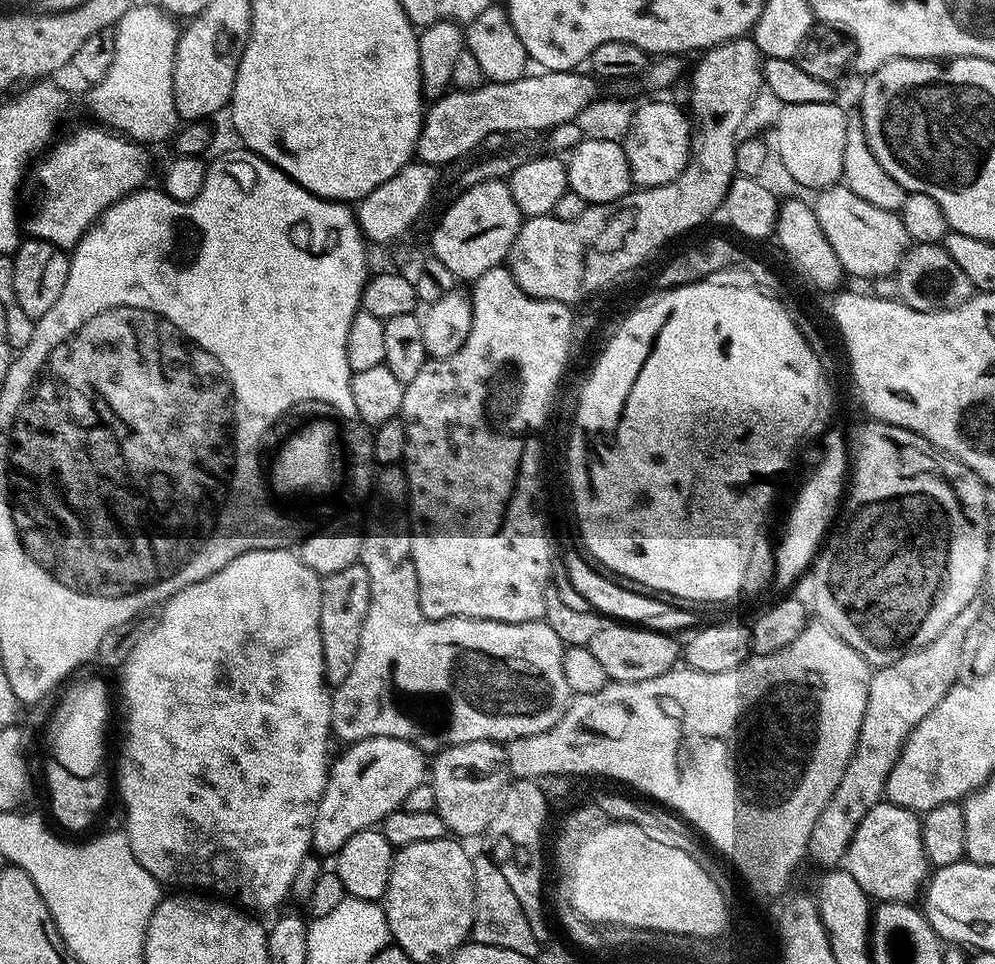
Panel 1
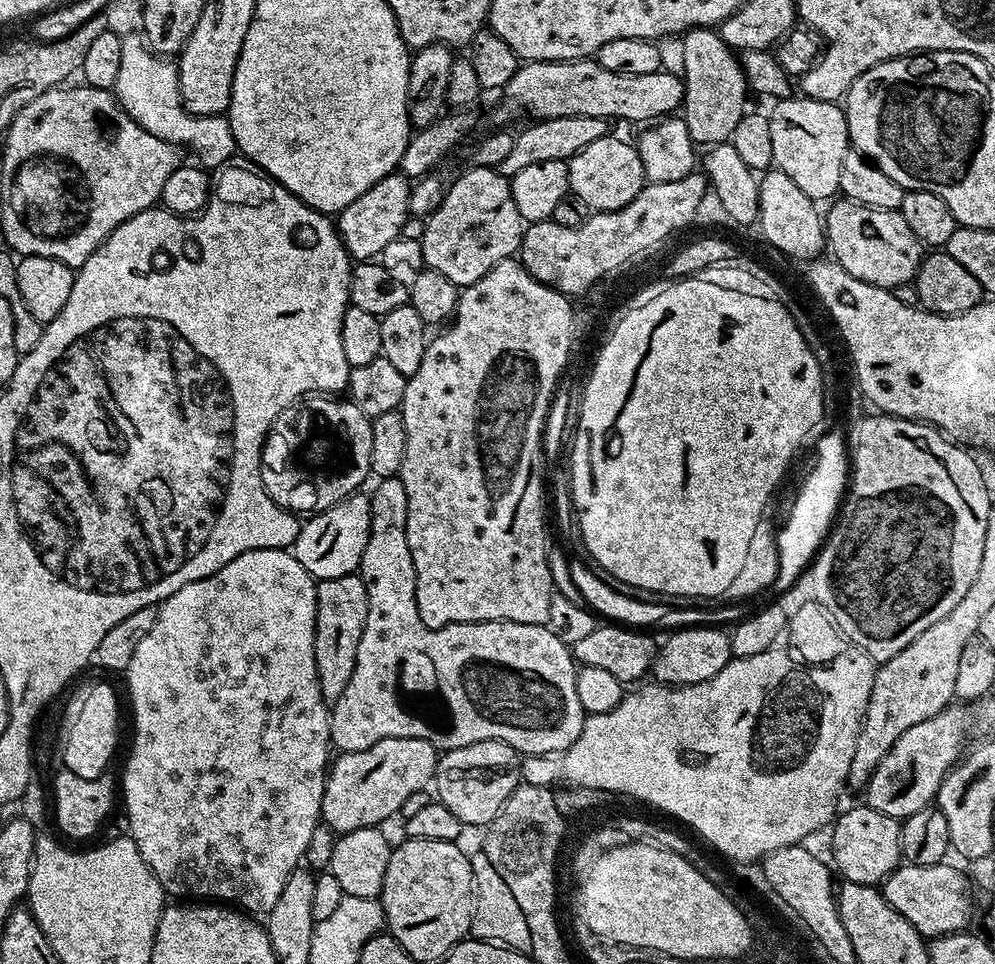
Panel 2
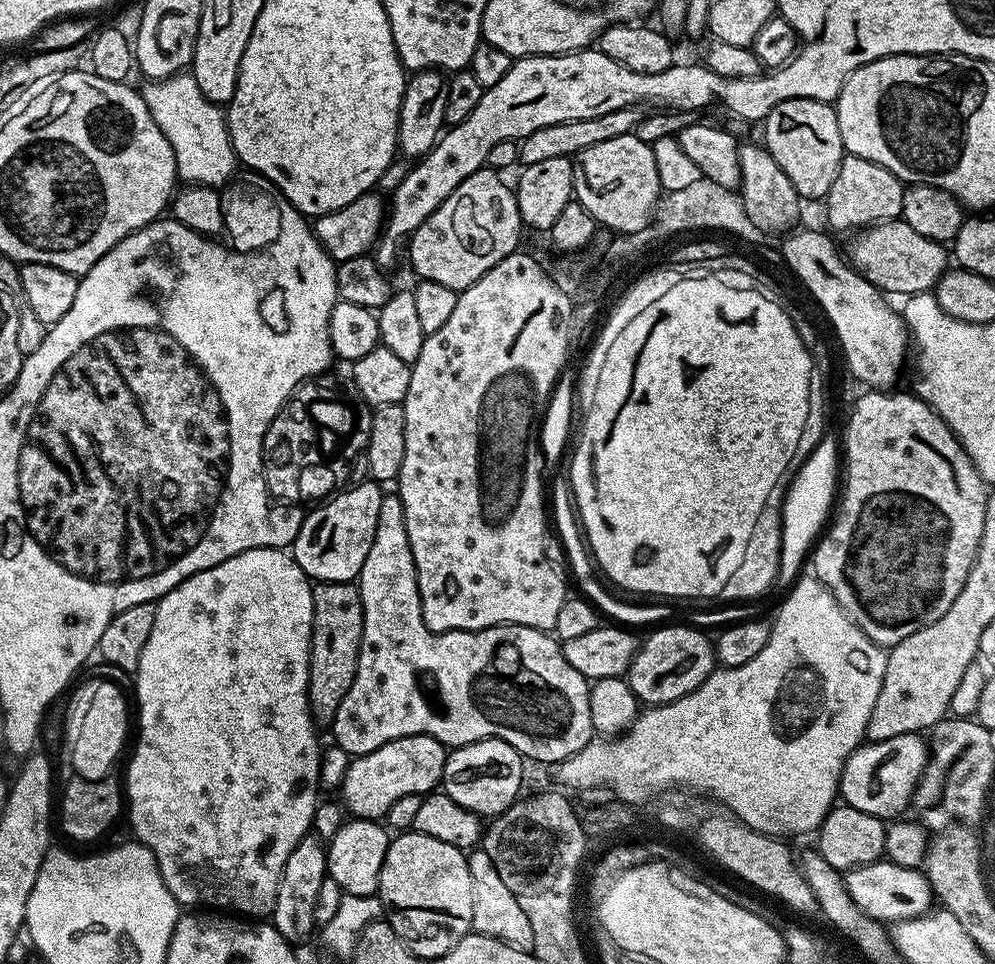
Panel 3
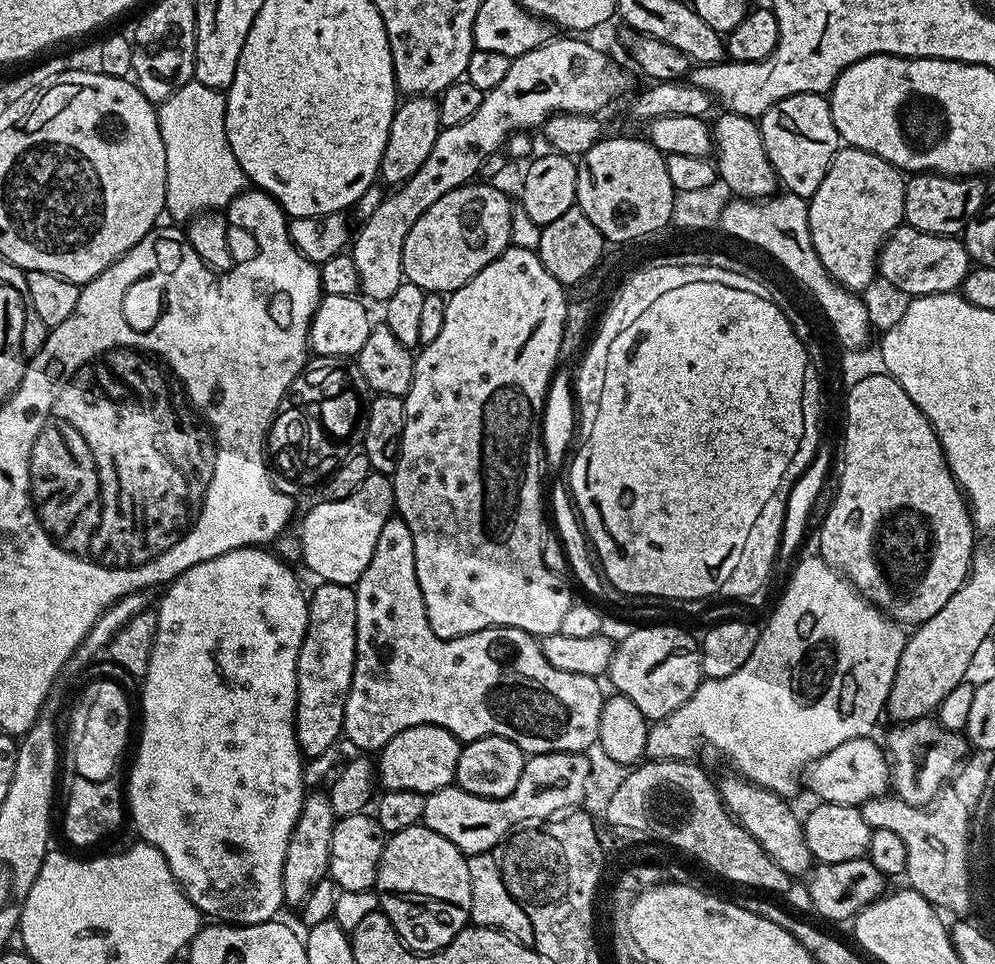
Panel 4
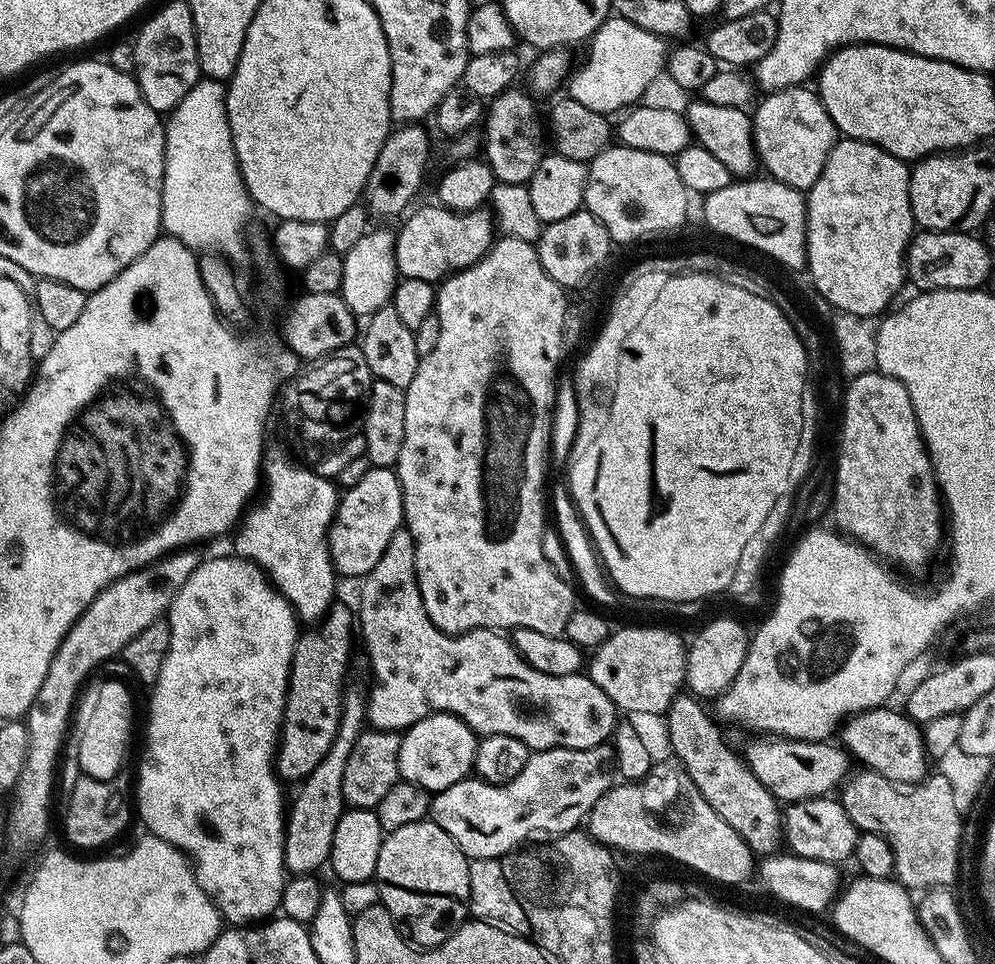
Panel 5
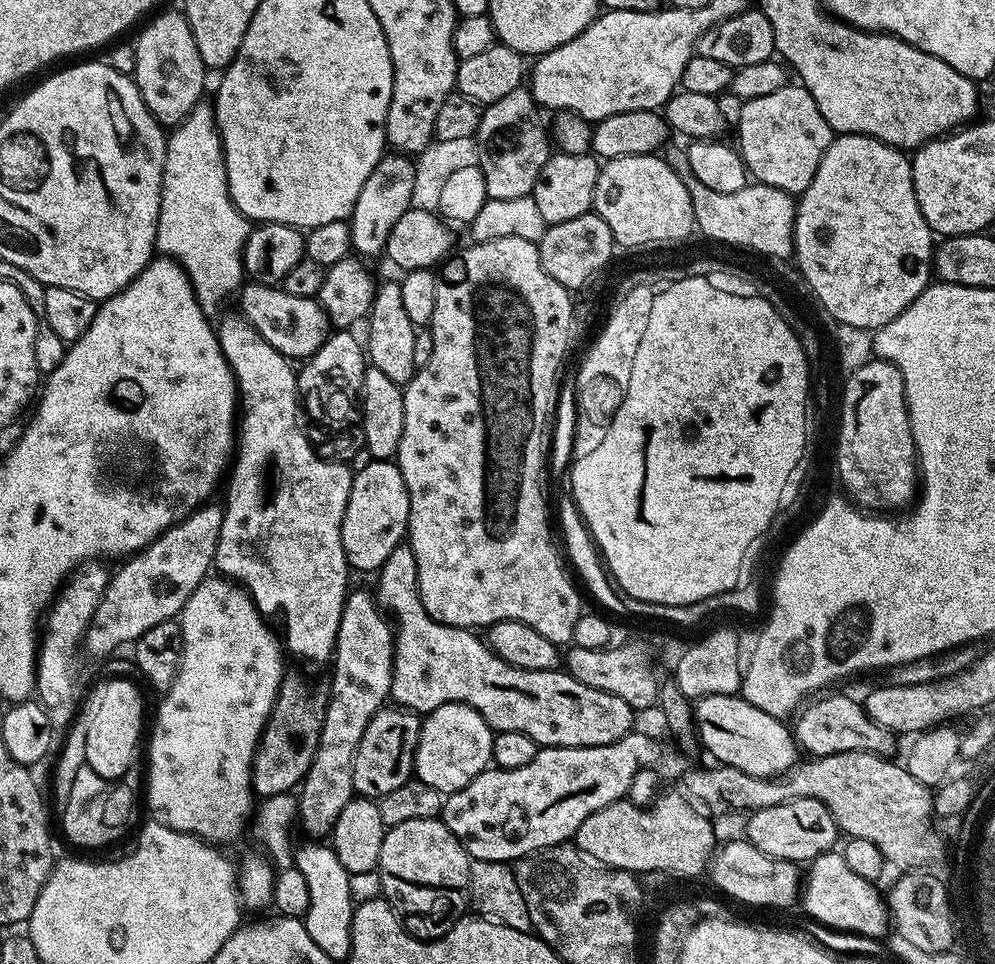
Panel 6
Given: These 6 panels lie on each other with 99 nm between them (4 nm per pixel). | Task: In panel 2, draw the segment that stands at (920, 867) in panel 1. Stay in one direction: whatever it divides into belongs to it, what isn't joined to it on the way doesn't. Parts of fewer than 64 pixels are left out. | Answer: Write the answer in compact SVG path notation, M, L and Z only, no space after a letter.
M867 806L842 812L835 817L831 825L831 828L833 827L832 856L836 859L835 871L839 875L841 872L841 877L850 882L879 885L902 863L900 855L901 821Z

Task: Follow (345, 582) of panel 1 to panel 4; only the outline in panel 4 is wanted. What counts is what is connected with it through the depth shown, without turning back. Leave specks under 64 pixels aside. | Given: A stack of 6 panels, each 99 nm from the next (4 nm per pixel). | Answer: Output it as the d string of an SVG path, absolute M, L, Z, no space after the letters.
M317 583L317 588L308 596L308 625L302 642L302 650L298 650L298 666L296 667L296 737L300 743L300 751L305 757L324 756L336 744L336 739L341 739L344 730L344 715L346 714L346 698L350 694L350 682L354 678L354 666L356 665L356 623L358 622L358 602L356 601L356 590L350 584L326 584Z

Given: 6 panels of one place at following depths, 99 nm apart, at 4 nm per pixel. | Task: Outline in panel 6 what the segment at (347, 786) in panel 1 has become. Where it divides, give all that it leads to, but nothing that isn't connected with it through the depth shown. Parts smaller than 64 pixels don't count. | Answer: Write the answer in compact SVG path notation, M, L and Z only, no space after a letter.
M443 704L423 717L420 741L416 747L415 779L434 786L442 794L462 790L478 774L492 764L492 737L494 730L474 710L465 704Z

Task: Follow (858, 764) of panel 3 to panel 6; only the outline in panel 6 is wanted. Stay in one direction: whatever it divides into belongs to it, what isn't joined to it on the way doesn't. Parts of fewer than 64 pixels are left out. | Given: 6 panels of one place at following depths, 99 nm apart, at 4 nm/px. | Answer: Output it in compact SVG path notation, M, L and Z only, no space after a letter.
M710 694L699 697L694 704L699 747L705 748L717 765L742 770L742 774L754 774L754 778L783 776L797 767L802 749L789 725L787 728L784 724L787 723L781 717L758 710L758 706L746 702L739 694Z

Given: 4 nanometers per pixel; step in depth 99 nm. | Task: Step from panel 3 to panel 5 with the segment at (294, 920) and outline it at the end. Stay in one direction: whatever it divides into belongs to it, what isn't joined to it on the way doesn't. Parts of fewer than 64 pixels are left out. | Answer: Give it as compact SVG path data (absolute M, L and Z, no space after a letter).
M349 687L344 693L344 705L340 715L338 734L322 762L314 766L312 773L299 785L300 793L291 797L284 826L284 866L292 876L310 876L329 863L328 855L334 842L334 829L338 818L346 810L342 794L342 778L346 775L346 760L354 742L365 731L368 719L368 697L365 689Z

